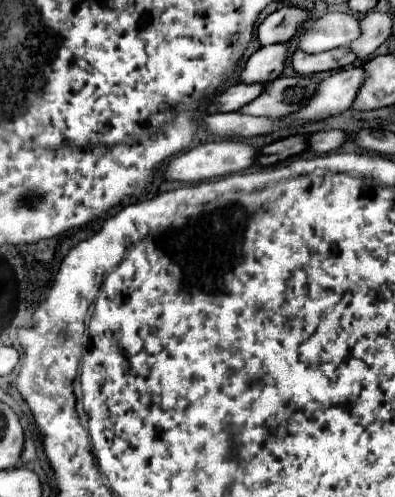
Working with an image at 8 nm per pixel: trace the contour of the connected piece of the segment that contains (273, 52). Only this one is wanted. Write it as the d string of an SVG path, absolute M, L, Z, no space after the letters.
M285 44L263 46L251 54L251 58L245 62L239 78L243 84L271 82L281 74L281 70L285 66L285 58L287 58L287 46Z

